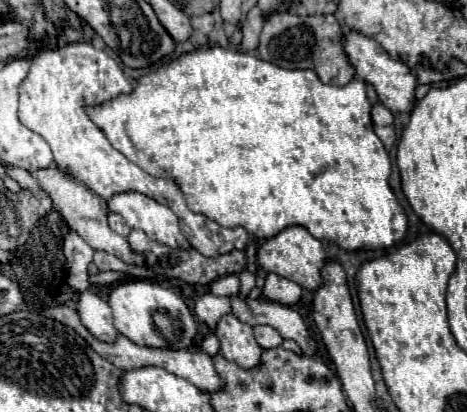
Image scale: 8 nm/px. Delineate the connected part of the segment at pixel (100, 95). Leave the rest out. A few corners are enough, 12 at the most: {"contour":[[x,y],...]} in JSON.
{"contour":[[89,42],[27,54],[19,120],[105,200],[137,190],[207,258],[245,228],[191,212],[175,182],[117,152],[83,104],[131,92]]}

